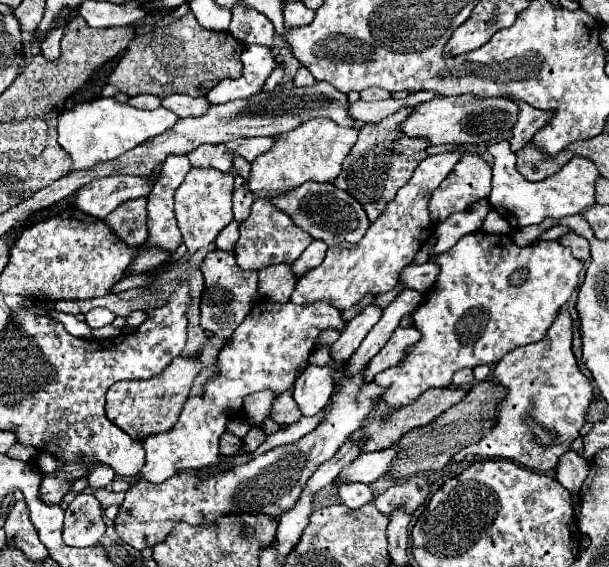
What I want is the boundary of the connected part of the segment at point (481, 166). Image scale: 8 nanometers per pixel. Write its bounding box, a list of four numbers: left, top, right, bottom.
[429,153,491,223]

